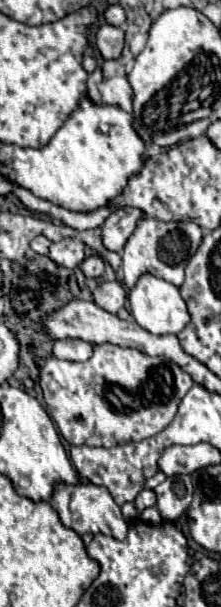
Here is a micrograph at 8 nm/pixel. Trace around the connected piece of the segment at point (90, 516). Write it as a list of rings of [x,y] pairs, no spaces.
[[[80,481],[76,485],[56,483],[54,493],[52,493],[52,501],[56,505],[56,511],[62,519],[62,523],[66,527],[74,529],[78,535],[102,533],[112,535],[116,539],[126,539],[128,523],[124,521],[124,517],[120,513],[120,507],[116,505],[116,501],[112,499],[112,495],[106,487],[100,487],[100,485],[94,485],[94,483],[88,483],[88,481]]]

